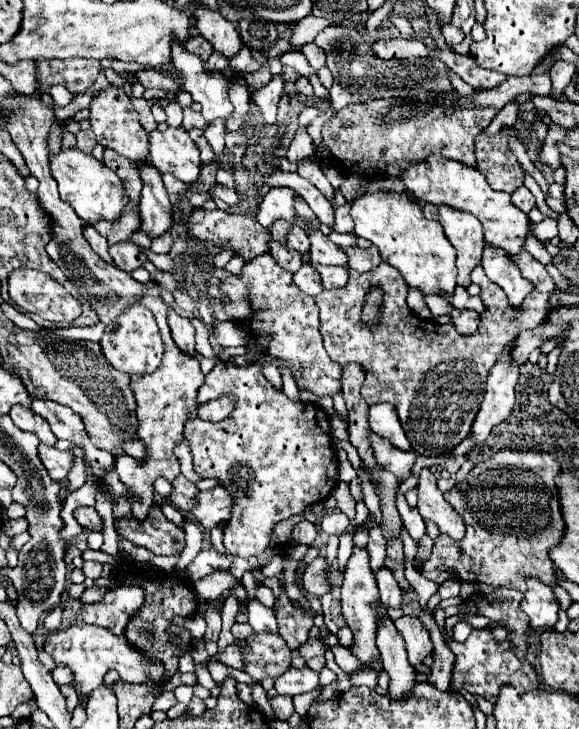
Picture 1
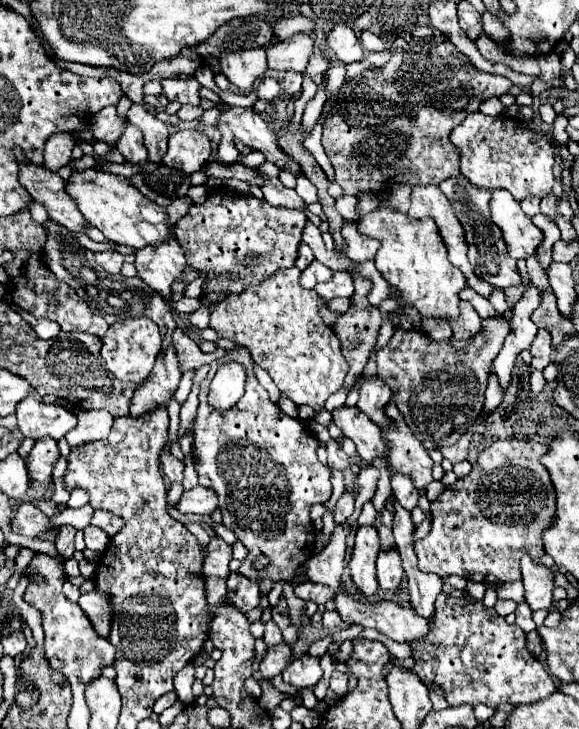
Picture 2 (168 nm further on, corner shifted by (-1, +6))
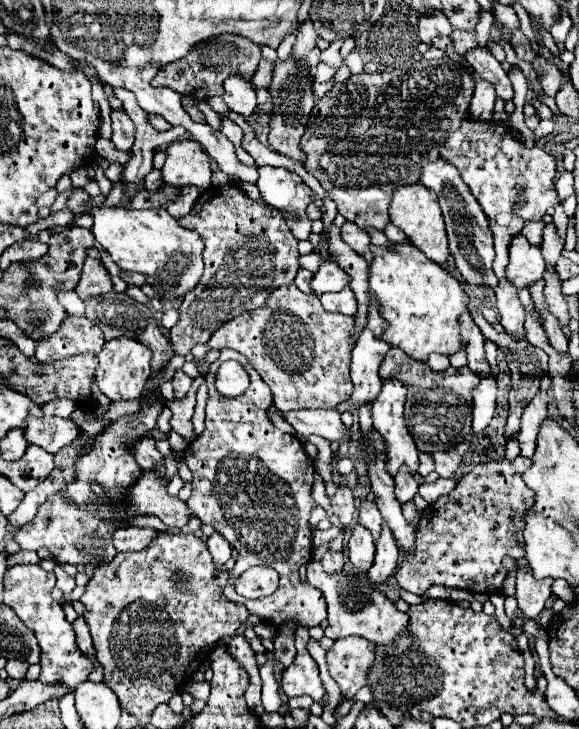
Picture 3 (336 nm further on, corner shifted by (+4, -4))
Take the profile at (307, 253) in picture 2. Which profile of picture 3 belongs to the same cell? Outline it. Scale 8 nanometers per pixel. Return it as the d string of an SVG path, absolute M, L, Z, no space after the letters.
M301 268L301 270L297 272L297 278L295 278L295 284L299 286L299 290L303 290L303 292L307 292L307 294L315 294L315 292L311 290L311 278L313 278L313 274L311 274L309 270Z

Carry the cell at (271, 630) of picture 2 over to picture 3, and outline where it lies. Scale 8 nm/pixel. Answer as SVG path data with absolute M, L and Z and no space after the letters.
M271 660L265 666L261 666L259 670L261 670L261 678L263 678L263 706L267 712L277 712L283 706L283 700L281 700L279 686L273 676Z

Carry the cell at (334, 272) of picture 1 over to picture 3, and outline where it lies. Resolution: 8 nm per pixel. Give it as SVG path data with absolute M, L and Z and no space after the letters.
M343 288L337 294L323 294L321 304L327 312L339 312L345 316L355 316L355 312L357 312L357 300L355 300L355 294L351 292L351 288Z

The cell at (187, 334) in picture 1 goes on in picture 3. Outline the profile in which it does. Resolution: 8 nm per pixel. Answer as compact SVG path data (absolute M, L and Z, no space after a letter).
M177 370L177 374L175 374L175 378L173 378L173 388L175 388L175 400L181 400L181 398L185 398L185 394L187 394L187 390L189 390L189 386L191 386L191 378L187 376L187 374L183 374L181 370Z

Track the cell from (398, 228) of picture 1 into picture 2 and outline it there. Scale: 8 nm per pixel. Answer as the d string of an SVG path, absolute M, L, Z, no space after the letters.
M378 206L360 216L358 232L376 238L382 246L376 252L376 268L398 290L396 300L406 300L418 308L422 318L456 318L458 292L466 288L464 274L448 262L448 250L432 218L410 218L392 206Z

